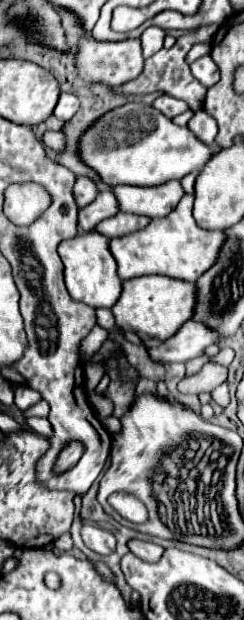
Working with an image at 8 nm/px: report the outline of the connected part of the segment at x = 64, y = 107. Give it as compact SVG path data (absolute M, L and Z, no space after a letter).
M62 92L62 94L60 94L60 100L58 100L58 104L56 104L54 116L66 122L66 120L70 120L70 118L78 112L78 106L80 106L78 96L74 96L74 94L70 94L70 92Z

